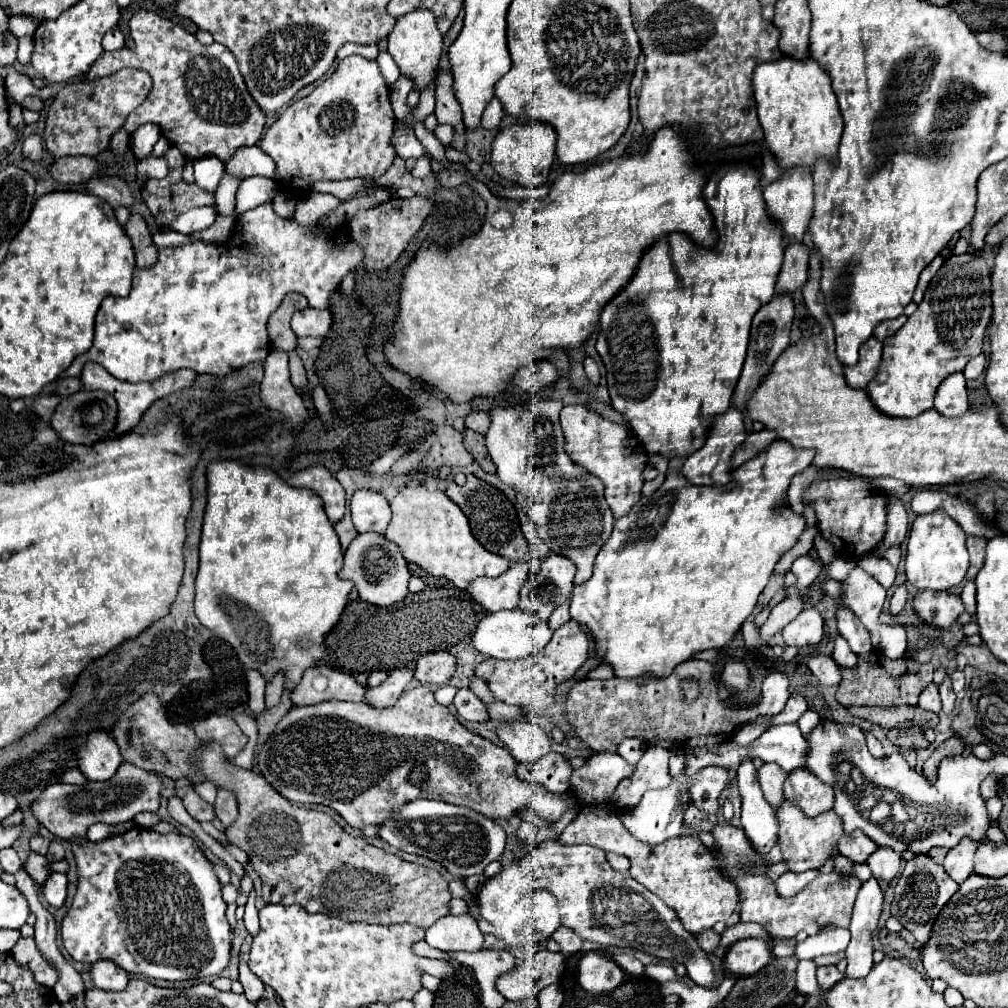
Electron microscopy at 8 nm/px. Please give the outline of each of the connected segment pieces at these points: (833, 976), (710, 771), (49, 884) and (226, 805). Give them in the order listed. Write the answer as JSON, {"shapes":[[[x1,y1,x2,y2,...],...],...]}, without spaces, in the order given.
{"shapes":[[[823,966,817,968,817,982,821,990,829,990,831,986,835,986,839,980,843,980,845,974,841,974,835,966]],[[707,766,695,774,689,794,693,806,697,806,705,814,717,814,719,796,727,784,727,770,719,766]],[[51,874,49,880,43,884,43,894,47,898,47,902,53,906,53,908,61,908,65,904,65,898,67,898,67,874]],[[223,788,217,792,217,802,215,802,215,814,223,822,225,828,229,828,237,820,237,802,231,792,225,792]]]}

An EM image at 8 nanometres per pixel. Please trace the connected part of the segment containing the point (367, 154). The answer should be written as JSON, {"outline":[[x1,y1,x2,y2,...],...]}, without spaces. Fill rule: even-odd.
{"outline":[[349,56,349,58,341,60,341,62,339,62,339,68,337,68,329,78,325,78,309,96,305,96,305,98,293,102,293,104,281,114,281,116,275,120,275,124,267,128,267,132,265,132,265,136,263,136,263,140,261,140,259,146,261,146,263,152,267,152,267,154,275,160,275,164,277,164,277,178,279,178,281,190,293,192,295,196,299,196,299,194,307,192,307,190,311,188,311,182,315,182,315,180,379,178,379,176,391,166,391,162,393,162,393,158,395,158,395,150,389,146,389,138,391,138,393,126,395,126,395,114,393,114,391,100,389,100,389,86,387,86,387,82,385,82,385,78,383,78,383,74,381,74,381,70,379,70,377,60,367,60,367,58,363,58,363,56]]}

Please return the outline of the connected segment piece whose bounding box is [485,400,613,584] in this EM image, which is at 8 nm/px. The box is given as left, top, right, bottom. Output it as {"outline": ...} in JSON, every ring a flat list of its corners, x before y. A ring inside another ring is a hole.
{"outline":[[541,400,527,412,519,406,495,408,491,410,491,428,485,440,499,480,515,488,519,504,527,510,549,550,565,554,577,566,575,584,581,584,591,578,595,554,611,536,613,514,607,508,603,482,575,466,565,452,565,436,559,424,561,408,563,402,555,400]]}

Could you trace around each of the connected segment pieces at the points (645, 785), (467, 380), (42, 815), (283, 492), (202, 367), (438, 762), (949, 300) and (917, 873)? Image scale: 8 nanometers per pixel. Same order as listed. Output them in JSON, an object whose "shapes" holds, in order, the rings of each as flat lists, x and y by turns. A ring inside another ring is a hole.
{"shapes":[[[649,746,637,762,633,776,619,782,611,796,611,804,617,808,631,808,639,804,639,798,647,790,667,787,672,780,669,773,670,755,671,751,661,746]],[[663,126,655,132,655,136,651,138,647,150,643,152,635,152,629,156,619,156,613,160,603,160,599,164,591,164,591,168,583,170,583,172,565,172,561,174,547,198,539,200,507,200,507,198,495,198,493,196,493,210,495,206,499,208,507,208,513,214,513,224,505,230,497,230,491,226,489,218,485,218,483,228,479,232,475,232,473,236,465,236,463,240,459,240,457,244,451,244,449,248,427,242,423,244,411,264,405,266,403,270,403,282,401,282,401,290,399,290,399,312,393,324,393,332,383,348,385,360,387,364,397,370,403,372,415,380,421,380,425,384,429,384,429,388,439,390,441,394,445,394,451,402,455,404,463,404,469,402,473,398,497,398,501,396,509,386,513,386,513,376,519,368,523,366,531,366,539,360,545,360,553,350,573,350,573,348,581,348,587,338,595,332,595,326,599,324,599,316,603,306,615,298,615,294,619,290,623,290,623,286,627,286,627,280,631,280,631,274,635,272,635,268,641,262,641,254,645,254,645,250,649,246,653,246,661,236,673,234,673,232,681,232,687,234,697,246,703,248,715,248,717,242,717,230,711,218,711,212,707,210,707,204,703,202,703,186,707,180,705,170,697,168,693,154,689,152,689,144,683,140,683,136,671,128,671,126]],[[123,762,117,774,107,782,89,782,85,786,71,784,53,784,49,786,41,798,33,804,33,814,37,820,57,838,61,840,87,840,87,828,91,824,119,824,131,820,139,812,157,812,159,808,159,790,161,780,157,774,141,770,129,762]],[[213,462,207,470,207,480,209,480,209,490,207,490,207,510,203,518,203,534,201,534,201,564,199,564,199,574,197,574,197,594,195,594,195,616,199,622,215,632,219,638,223,638,227,644,233,646,237,652,239,660,243,666,259,670,265,680,273,678,275,672,285,674,285,690,295,690,295,686,301,682,303,672,307,668,319,666,321,660,327,656,327,648,323,646,323,640,327,634,333,630,333,626,339,622,341,612,347,606,349,592,353,590,351,580,341,580,337,572,343,566,343,552,339,546,339,538,335,534,333,524,329,522,327,514,323,514,323,502,309,490,295,490,287,486,275,472,267,468,247,468,241,462],[223,596,233,600,233,606,223,604]],[[271,202,239,214,234,229,231,238,221,244,193,240,181,246,159,248,155,266,143,270,135,268,131,294,127,298,107,296,101,302,93,346,60,378,80,376,87,362,97,362,115,378,133,384,153,382,181,368,189,368,197,374,219,374,219,378,223,378,223,374,229,374,235,366,247,366,247,362,263,362,267,358,267,320,287,294,303,294,311,308,329,308,329,298,337,292,343,276,355,272,363,262,363,248,355,240,347,244,333,242,333,236,343,228,319,228,317,224,299,226,293,218,277,216]],[[425,686,405,692,391,708,375,708,363,702,355,704,339,700,319,702,313,706,293,706,279,722,279,732,273,732,259,748,259,770,277,792,291,802,329,806,337,810,349,826,359,830,365,824,379,826,381,822,389,820,395,808,417,798,433,798,467,806,493,820,507,818,519,812,523,806,531,806,549,822,557,822,567,806,577,800,571,792,553,794,543,786,517,778,515,766,517,762,505,748,499,748,461,726,445,706,435,702,433,692]],[[963,254,963,256,951,256,949,260,955,262,945,262,945,266,957,266,959,268,959,278,957,286,955,280,949,280,947,276,943,280,941,272,931,280,925,298,921,300,919,308,909,316,909,320,891,336,883,342,883,360,877,368,875,380,867,384,867,394,879,412,893,416,893,418,913,418,923,414,925,410,933,408,933,398,937,392,937,386,955,372,963,372,967,362,975,356,981,354,983,346,983,336,985,328,991,320,991,278,989,278,989,266,985,258,975,258,973,254]],[[917,856,915,860,907,862,899,882,895,886,895,900,891,906,891,914,903,922,907,930,911,930,917,938,917,946,921,948,927,944,927,938,931,934,931,924,935,924,935,918,943,910,943,906,949,902,949,898,959,890,959,884,953,882,941,864,933,862,929,856]]]}

